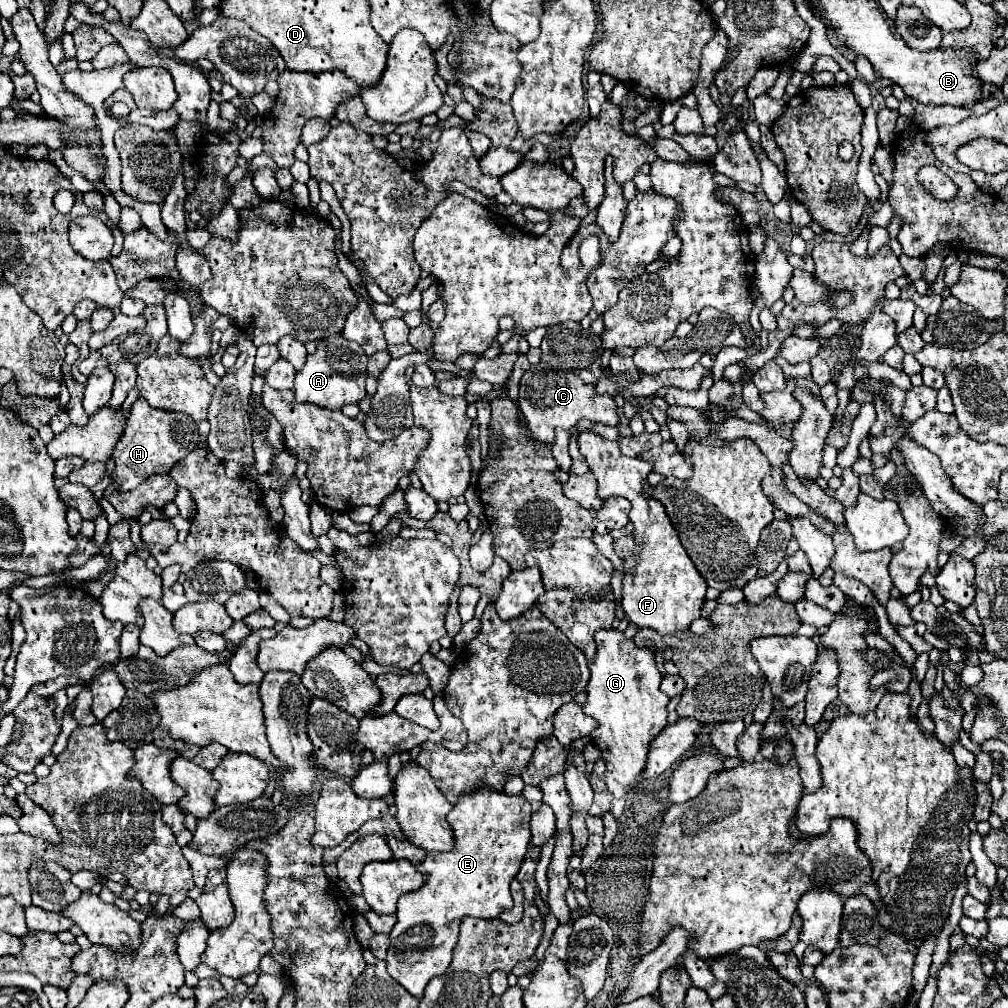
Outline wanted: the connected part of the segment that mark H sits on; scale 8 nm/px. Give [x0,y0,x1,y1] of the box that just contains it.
[113,399,199,489]

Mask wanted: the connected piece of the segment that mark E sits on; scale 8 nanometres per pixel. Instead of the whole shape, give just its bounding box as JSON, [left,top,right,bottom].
[387,785,531,999]

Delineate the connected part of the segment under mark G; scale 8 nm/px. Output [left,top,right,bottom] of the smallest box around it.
[583,631,669,825]

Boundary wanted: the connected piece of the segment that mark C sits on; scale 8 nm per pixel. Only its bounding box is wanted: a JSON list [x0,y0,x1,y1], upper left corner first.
[519,369,619,443]

